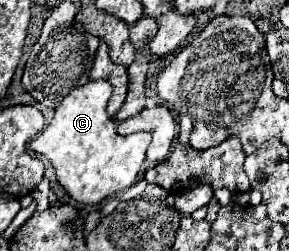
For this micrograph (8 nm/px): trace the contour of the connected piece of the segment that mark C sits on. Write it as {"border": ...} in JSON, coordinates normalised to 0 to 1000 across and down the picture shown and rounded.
{"border":[[[363,315],[260,347],[190,434],[183,474],[156,482],[149,522],[100,570],[100,594],[121,602],[149,649],[156,629],[176,641],[197,721],[225,761],[294,817],[349,809],[356,793],[446,753],[474,713],[502,602],[522,570],[522,538],[495,522],[460,538],[405,530],[405,498],[363,442],[384,371],[391,339]]]}

